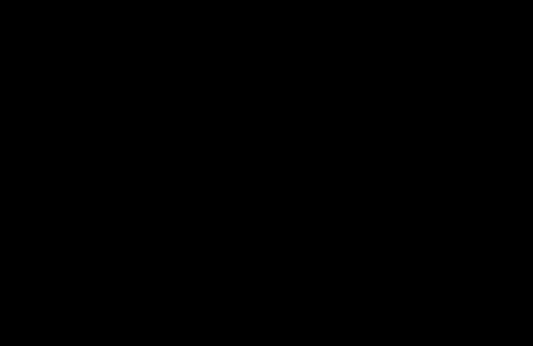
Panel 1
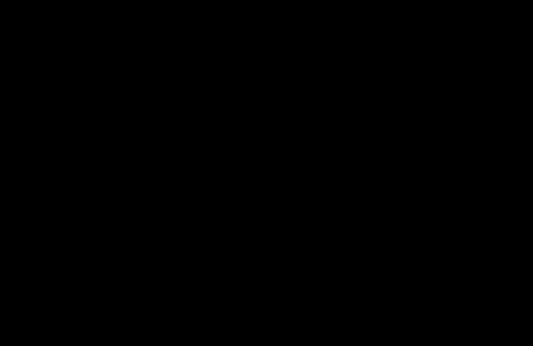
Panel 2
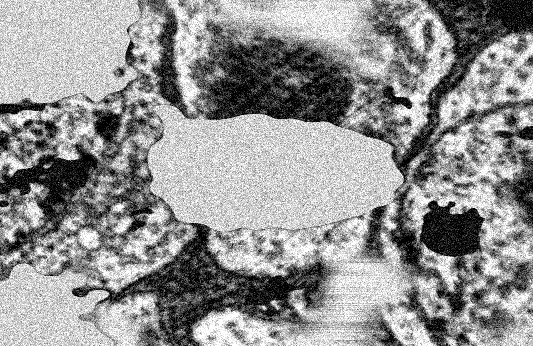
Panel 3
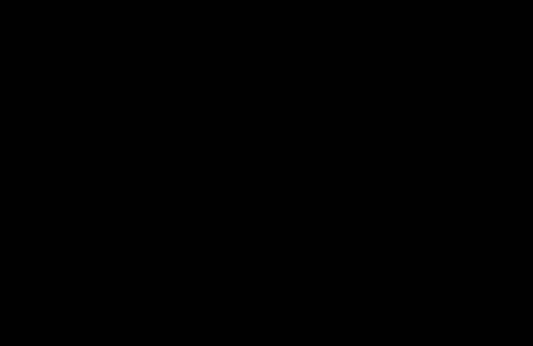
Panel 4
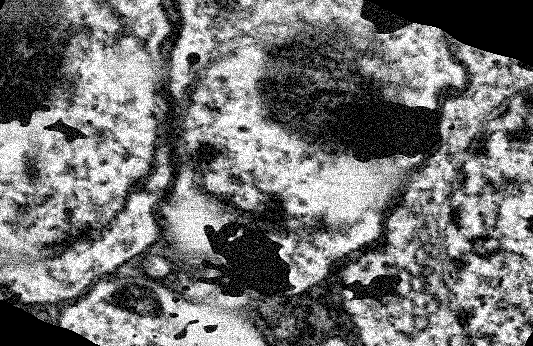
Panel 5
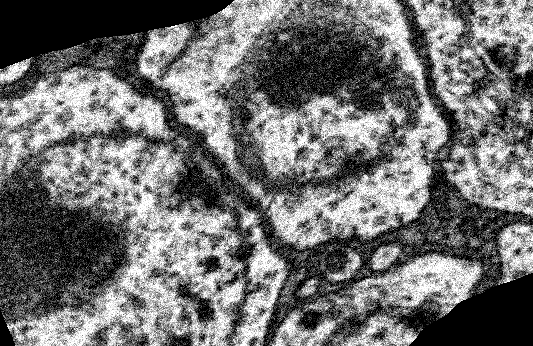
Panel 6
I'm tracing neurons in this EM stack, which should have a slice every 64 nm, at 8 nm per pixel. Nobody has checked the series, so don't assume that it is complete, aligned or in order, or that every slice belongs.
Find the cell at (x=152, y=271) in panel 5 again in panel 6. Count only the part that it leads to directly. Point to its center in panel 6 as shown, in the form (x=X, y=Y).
(x=308, y=288)

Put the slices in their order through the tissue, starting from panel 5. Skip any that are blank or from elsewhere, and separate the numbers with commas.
5, 3, 6

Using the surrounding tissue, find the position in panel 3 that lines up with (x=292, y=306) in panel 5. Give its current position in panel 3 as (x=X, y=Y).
(x=209, y=283)

